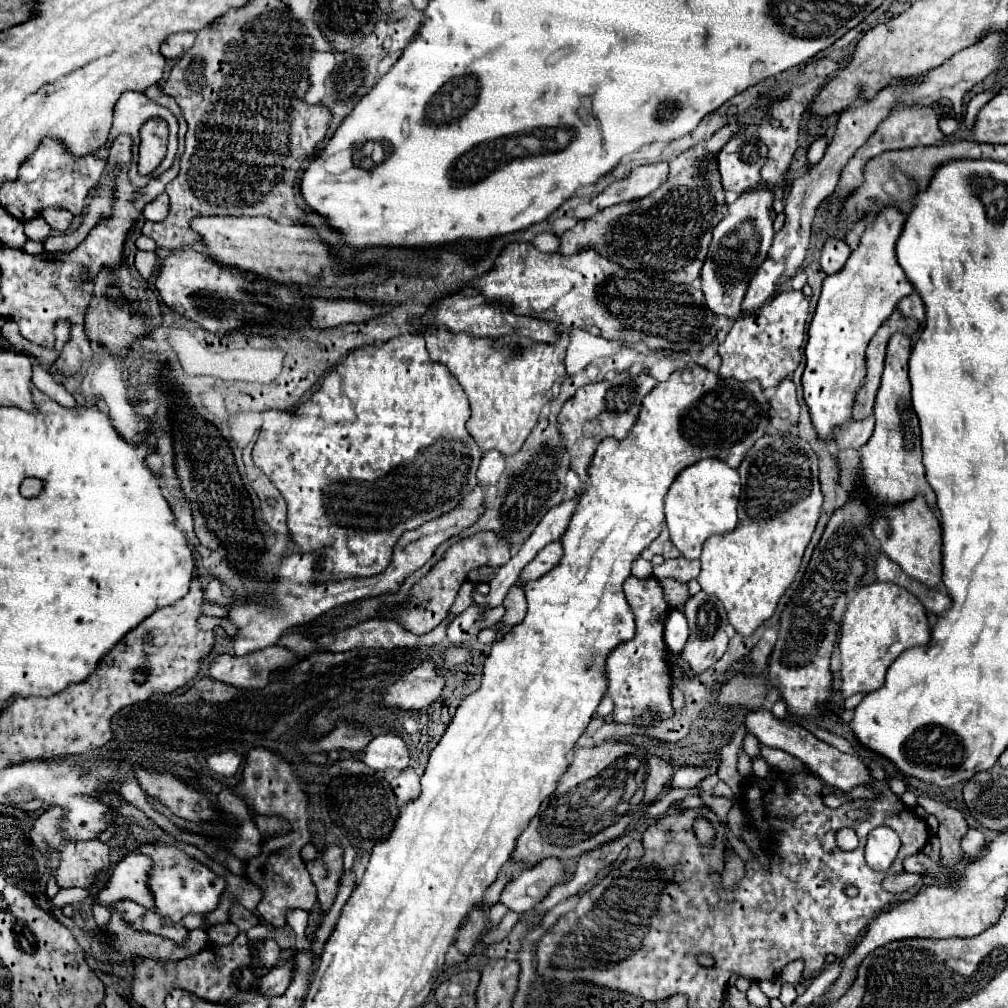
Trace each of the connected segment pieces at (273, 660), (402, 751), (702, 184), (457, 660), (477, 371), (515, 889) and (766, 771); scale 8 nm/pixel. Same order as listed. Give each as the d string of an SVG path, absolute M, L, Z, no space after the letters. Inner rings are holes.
M274 645L244 657L220 655L210 665L210 675L238 689L262 689L268 685L272 671L290 663L296 663L296 655L286 647Z
M380 735L374 737L364 749L362 749L362 763L376 771L384 769L398 769L404 771L410 765L410 755L406 743L398 735Z
M728 125L720 129L708 141L698 143L670 161L666 183L662 183L650 197L620 203L596 213L592 219L578 221L574 229L560 237L560 253L574 255L584 249L594 249L626 269L654 271L656 277L672 283L696 281L702 263L706 261L712 229L722 221L722 209L726 205L716 153L738 131L738 127L740 125Z
M450 647L446 653L444 653L444 663L446 665L460 665L460 663L466 663L470 659L470 653L462 647Z
M426 327L422 335L428 343L432 343L428 347L430 359L446 365L466 391L472 407L472 417L468 419L466 429L470 431L470 437L476 439L482 453L496 449L502 455L514 455L514 451L520 451L522 443L538 421L542 405L552 399L552 385L556 381L566 381L568 377L564 367L568 333L564 333L554 345L534 343L518 335L486 339L470 335L448 335L438 327ZM506 347L514 347L514 351L528 347L528 353L512 353L506 351Z
M554 857L544 859L540 865L526 869L514 881L516 885L504 887L500 895L500 903L506 905L514 913L530 911L532 905L540 903L554 885L562 883L562 879L564 879L562 863Z
M760 756L752 759L752 774L757 778L766 778L771 775L770 766Z

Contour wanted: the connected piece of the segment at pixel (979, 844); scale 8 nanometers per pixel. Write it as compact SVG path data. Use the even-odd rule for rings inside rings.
M968 829L960 839L960 847L966 855L978 855L978 851L984 849L984 845L986 845L986 839L978 829Z

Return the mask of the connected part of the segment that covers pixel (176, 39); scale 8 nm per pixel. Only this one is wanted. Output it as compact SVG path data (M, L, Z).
M174 33L162 41L160 53L166 59L178 59L184 51L188 51L192 47L194 39L196 39L194 33Z

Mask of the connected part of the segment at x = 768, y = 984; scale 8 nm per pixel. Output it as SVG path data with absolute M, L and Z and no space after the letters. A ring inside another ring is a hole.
M762 981L762 983L758 983L758 987L762 989L762 993L764 993L768 999L780 997L780 981Z

